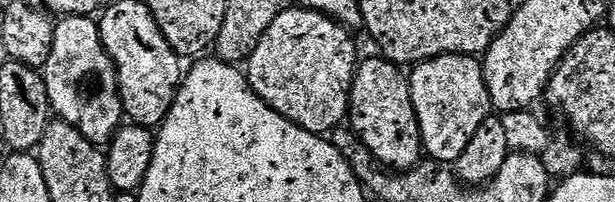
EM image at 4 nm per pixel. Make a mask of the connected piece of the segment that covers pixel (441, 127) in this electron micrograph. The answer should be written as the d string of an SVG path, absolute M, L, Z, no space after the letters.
M463 53L431 57L428 61L419 62L411 70L408 86L416 122L420 125L423 152L440 161L436 163L455 163L458 155L466 151L466 143L474 139L478 127L482 127L493 112L483 64L475 56Z

